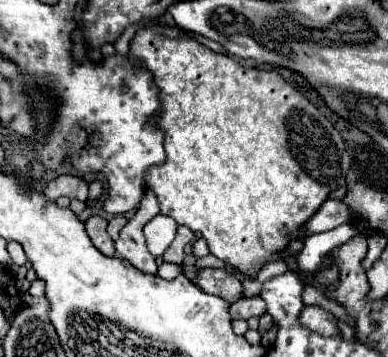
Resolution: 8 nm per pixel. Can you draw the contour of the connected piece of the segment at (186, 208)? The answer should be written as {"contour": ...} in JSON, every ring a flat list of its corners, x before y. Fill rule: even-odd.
{"contour":[[154,21,154,25,138,29,136,35,130,41,130,53,148,67,148,71,152,73,154,83,158,87,158,95,160,95,158,97,160,99,160,111,156,113,152,123,158,125,158,129,164,131,166,161,160,163,158,167,150,167,146,171,146,185,156,193,156,197,160,201,160,213,172,217,178,225,186,225,194,233,202,235,208,241,208,247,210,247,212,255,216,255,218,259,228,261,232,267,236,267,238,271,246,273,248,277,254,277,264,263,274,261,274,259,282,259,278,255,278,251,284,249,292,239,298,239,298,227,302,227,314,215,314,211,326,201,330,191,346,185,346,173,350,169,350,155,346,151,342,135,330,123,330,119,324,117,322,111,318,111,316,105,312,105,278,71,244,67,236,59,232,59,230,55,222,55,222,53,210,51,208,47,198,43,194,37,188,37,186,31,182,31,180,27,176,27,172,23]]}

